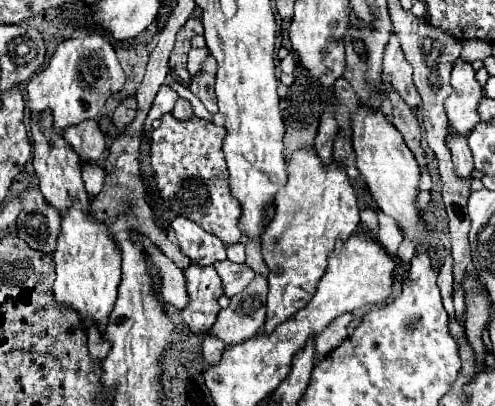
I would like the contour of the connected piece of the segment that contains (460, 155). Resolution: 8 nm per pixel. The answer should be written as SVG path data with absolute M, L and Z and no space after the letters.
M450 128L446 144L448 144L450 152L452 152L454 170L458 170L458 176L470 176L472 168L474 168L474 162L472 162L470 148L466 144L466 136L460 136L460 134L452 132L452 128Z

